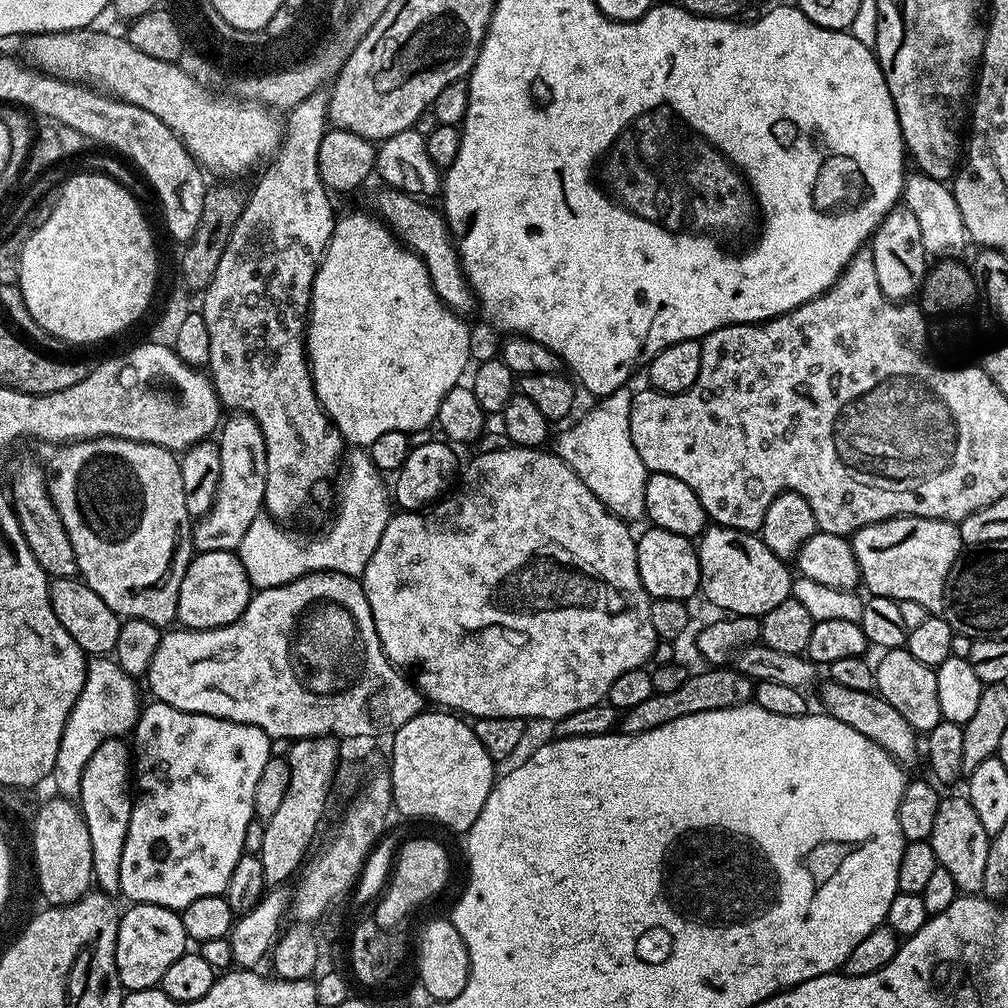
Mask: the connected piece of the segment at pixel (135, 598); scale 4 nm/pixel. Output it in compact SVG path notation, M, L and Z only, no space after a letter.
M99 436L93 440L73 440L63 446L57 447L56 452L46 461L46 473L48 492L53 500L54 508L58 512L62 525L65 526L70 536L70 543L74 548L74 556L77 559L79 575L84 583L114 610L117 616L129 620L145 620L157 626L173 623L176 620L178 610L178 590L182 586L182 578L188 569L188 563L192 561L194 549L192 547L193 521L186 510L186 494L182 494L182 474L180 473L180 461L177 453L163 448L157 444L147 444L137 440L123 440L117 436Z

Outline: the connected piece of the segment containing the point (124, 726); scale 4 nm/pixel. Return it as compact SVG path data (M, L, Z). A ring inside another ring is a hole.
M115 659L88 660L86 682L82 686L82 694L78 694L78 702L74 702L74 710L70 710L66 730L62 730L58 758L54 762L54 770L50 777L51 783L56 783L55 791L61 797L79 797L86 762L94 758L94 750L98 750L102 742L127 737L135 729L136 721L140 719L142 711L142 699L140 700L136 684L137 681L133 677L127 676L118 667Z

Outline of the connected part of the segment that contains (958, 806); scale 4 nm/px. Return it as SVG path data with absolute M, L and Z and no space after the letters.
M965 795L941 797L929 844L939 867L949 871L959 893L977 895L981 891L989 843L990 834Z

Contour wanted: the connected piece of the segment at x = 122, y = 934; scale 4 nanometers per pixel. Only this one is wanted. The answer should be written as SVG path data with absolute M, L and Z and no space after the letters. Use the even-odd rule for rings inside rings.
M132 904L129 909L121 915L118 926L116 969L123 988L128 992L137 992L157 987L162 974L166 974L170 965L184 955L190 941L180 921L179 911L153 904Z

